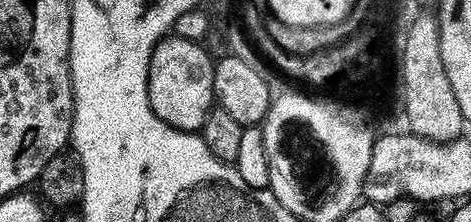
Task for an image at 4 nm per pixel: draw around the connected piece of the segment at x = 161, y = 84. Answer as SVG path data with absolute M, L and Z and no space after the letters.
M167 35L159 41L157 47L150 56L150 66L148 67L148 99L155 115L164 119L172 127L176 127L185 133L198 133L202 125L209 118L210 112L215 108L214 88L212 79L214 78L215 58L210 57L205 44L180 39L173 35Z

